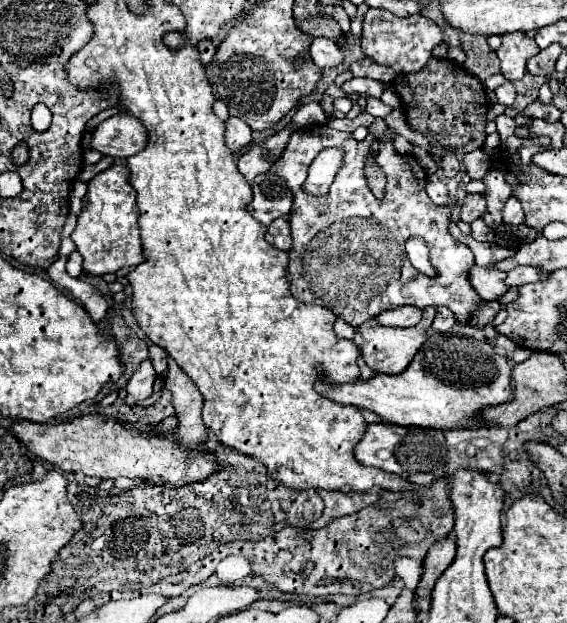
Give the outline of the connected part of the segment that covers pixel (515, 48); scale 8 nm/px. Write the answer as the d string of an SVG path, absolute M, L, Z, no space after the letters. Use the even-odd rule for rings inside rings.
M506 33L502 35L502 45L496 49L496 55L500 59L502 75L508 81L518 81L526 73L526 61L534 57L540 49L536 47L536 41L530 39L526 33Z

